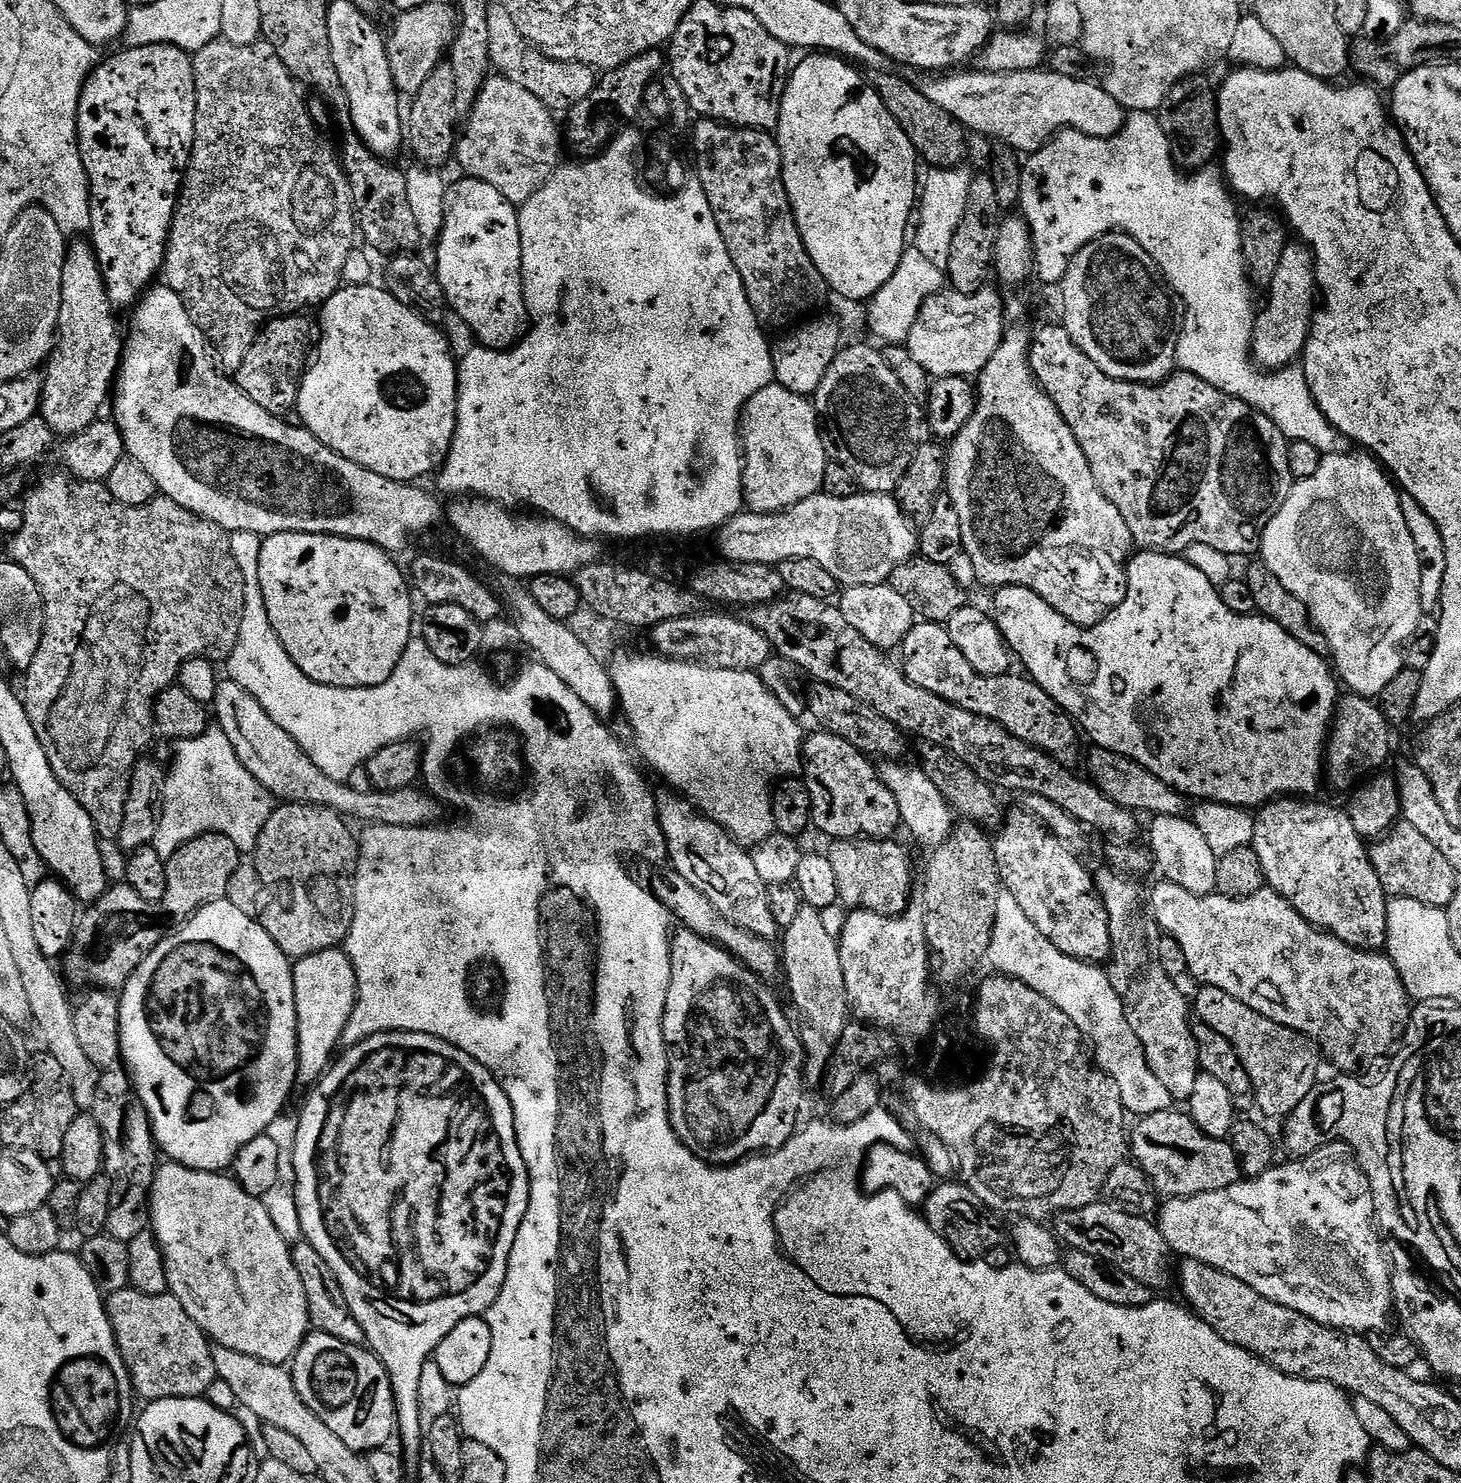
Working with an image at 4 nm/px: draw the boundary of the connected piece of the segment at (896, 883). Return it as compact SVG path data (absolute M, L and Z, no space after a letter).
M853 838L851 840L833 839L826 855L830 866L834 866L834 882L836 883L836 895L842 901L852 904L848 906L859 906L861 909L869 908L872 914L883 914L885 916L898 916L905 911L908 904L908 895L912 888L912 860L908 852L900 844L895 844L892 838Z

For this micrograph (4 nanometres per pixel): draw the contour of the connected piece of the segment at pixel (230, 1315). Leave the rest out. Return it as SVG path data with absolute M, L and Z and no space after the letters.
M164 1162L157 1167L152 1179L152 1191L150 1193L150 1231L160 1243L162 1258L166 1266L166 1278L168 1279L168 1291L182 1302L186 1314L194 1318L197 1326L206 1333L219 1347L238 1350L240 1354L250 1354L250 1358L258 1358L262 1362L287 1365L295 1357L296 1349L304 1342L305 1336L310 1332L308 1318L308 1303L306 1302L306 1290L302 1286L302 1278L298 1278L298 1270L294 1266L294 1258L289 1241L278 1234L270 1214L266 1214L266 1206L263 1199L251 1196L241 1184L237 1184L231 1175L218 1172L203 1172L187 1168L175 1162Z

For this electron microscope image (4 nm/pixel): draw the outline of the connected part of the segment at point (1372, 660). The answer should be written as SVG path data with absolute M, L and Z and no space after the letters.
M1333 451L1332 456L1325 455L1321 459L1318 470L1310 474L1310 478L1295 481L1290 490L1290 494L1280 501L1278 507L1268 517L1268 524L1264 528L1264 535L1260 538L1259 555L1262 563L1308 608L1308 613L1312 616L1320 633L1326 638L1331 663L1338 673L1339 679L1349 684L1351 691L1357 696L1367 696L1378 698L1382 690L1390 684L1404 667L1406 667L1406 645L1412 637L1417 635L1416 627L1420 624L1422 613L1420 611L1420 591L1422 590L1422 566L1418 558L1418 550L1414 547L1414 534L1406 522L1405 501L1400 501L1401 493L1394 483L1393 477L1382 467L1379 460L1371 454L1360 454L1355 456L1355 451L1347 452Z

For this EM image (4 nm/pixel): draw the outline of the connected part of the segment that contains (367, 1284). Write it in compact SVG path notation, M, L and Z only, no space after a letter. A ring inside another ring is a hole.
M430 1052L430 1072L428 1072L428 1084L426 1088L418 1094L414 1094L414 1090L390 1068L380 1066L380 1064L362 1064L352 1068L346 1078L350 1078L348 1088L352 1094L352 1102L348 1102L346 1090L340 1092L340 1098L336 1096L336 1092L332 1094L320 1094L319 1090L313 1090L318 1094L318 1100L328 1102L334 1112L340 1116L340 1120L344 1122L344 1134L340 1136L342 1140L342 1162L346 1162L346 1170L344 1176L334 1176L338 1178L338 1186L332 1188L336 1190L334 1198L296 1198L298 1202L298 1218L302 1222L302 1236L307 1244L314 1246L314 1250L318 1250L318 1254L322 1254L322 1258L326 1258L326 1266L330 1266L330 1270L334 1270L334 1278L338 1278L338 1286L342 1286L342 1294L346 1298L346 1302L350 1306L350 1310L354 1314L354 1318L358 1322L358 1326L362 1326L364 1331L364 1339L367 1347L374 1355L384 1364L384 1368L388 1371L388 1377L392 1383L392 1393L396 1399L396 1427L398 1429L398 1440L400 1436L400 1444L404 1447L402 1456L405 1461L419 1461L422 1456L422 1445L426 1440L426 1428L422 1421L422 1413L420 1411L420 1403L418 1402L418 1381L422 1378L422 1366L429 1363L430 1357L435 1353L437 1346L442 1342L442 1338L446 1338L446 1334L450 1330L454 1330L454 1326L458 1326L458 1322L462 1322L468 1316L478 1316L487 1313L488 1308L498 1298L498 1294L502 1290L502 1286L506 1282L506 1270L510 1262L510 1250L514 1250L514 1238L518 1238L518 1226L522 1226L522 1222L526 1218L526 1210L530 1202L530 1178L526 1170L526 1162L522 1158L522 1150L518 1146L518 1138L516 1137L516 1123L514 1122L514 1110L512 1103L506 1093L504 1093L503 1083L489 1069L480 1064L473 1056L463 1052L461 1056L450 1056L450 1064L444 1068L444 1062L440 1060L440 1056L432 1056ZM356 1072L372 1072L372 1100L374 1110L390 1110L388 1114L394 1114L392 1120L388 1120L390 1124L374 1124L374 1114L378 1112L358 1112L354 1108L356 1104ZM424 1208L436 1216L436 1228L432 1224L432 1232L426 1232L426 1212Z

